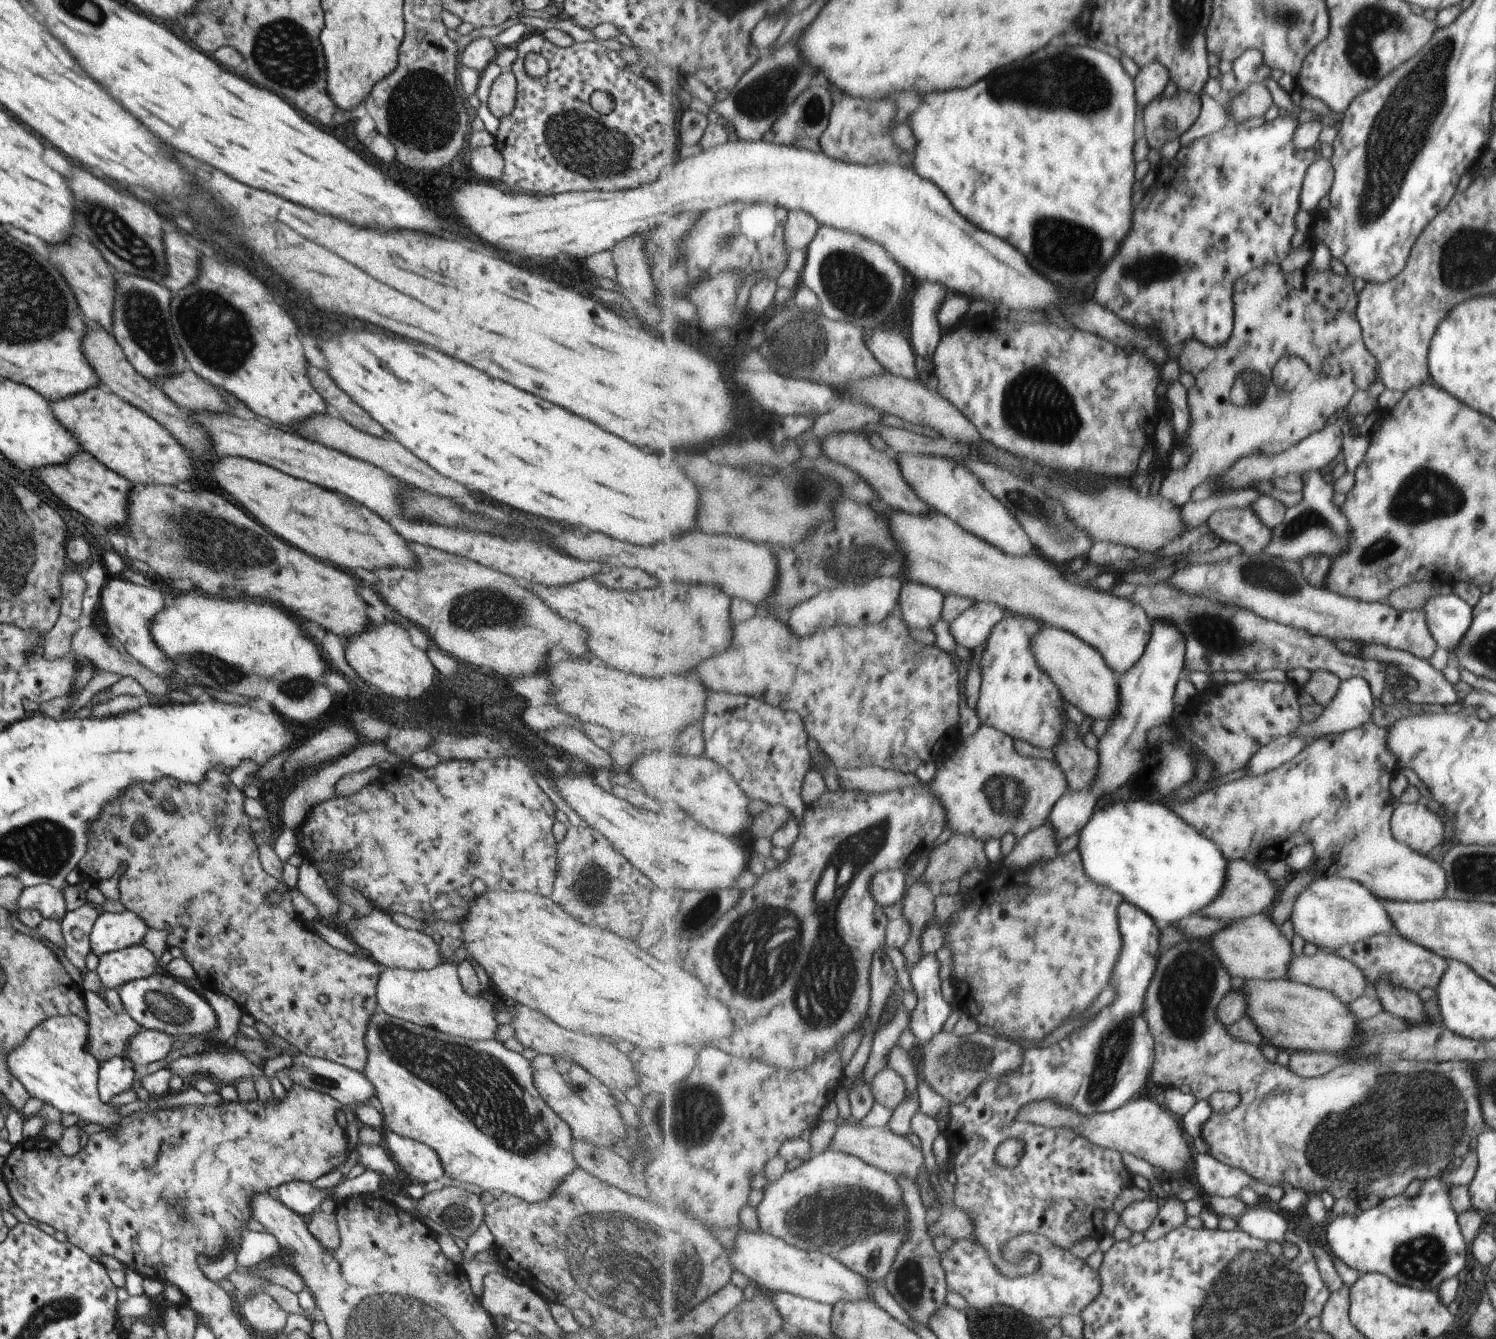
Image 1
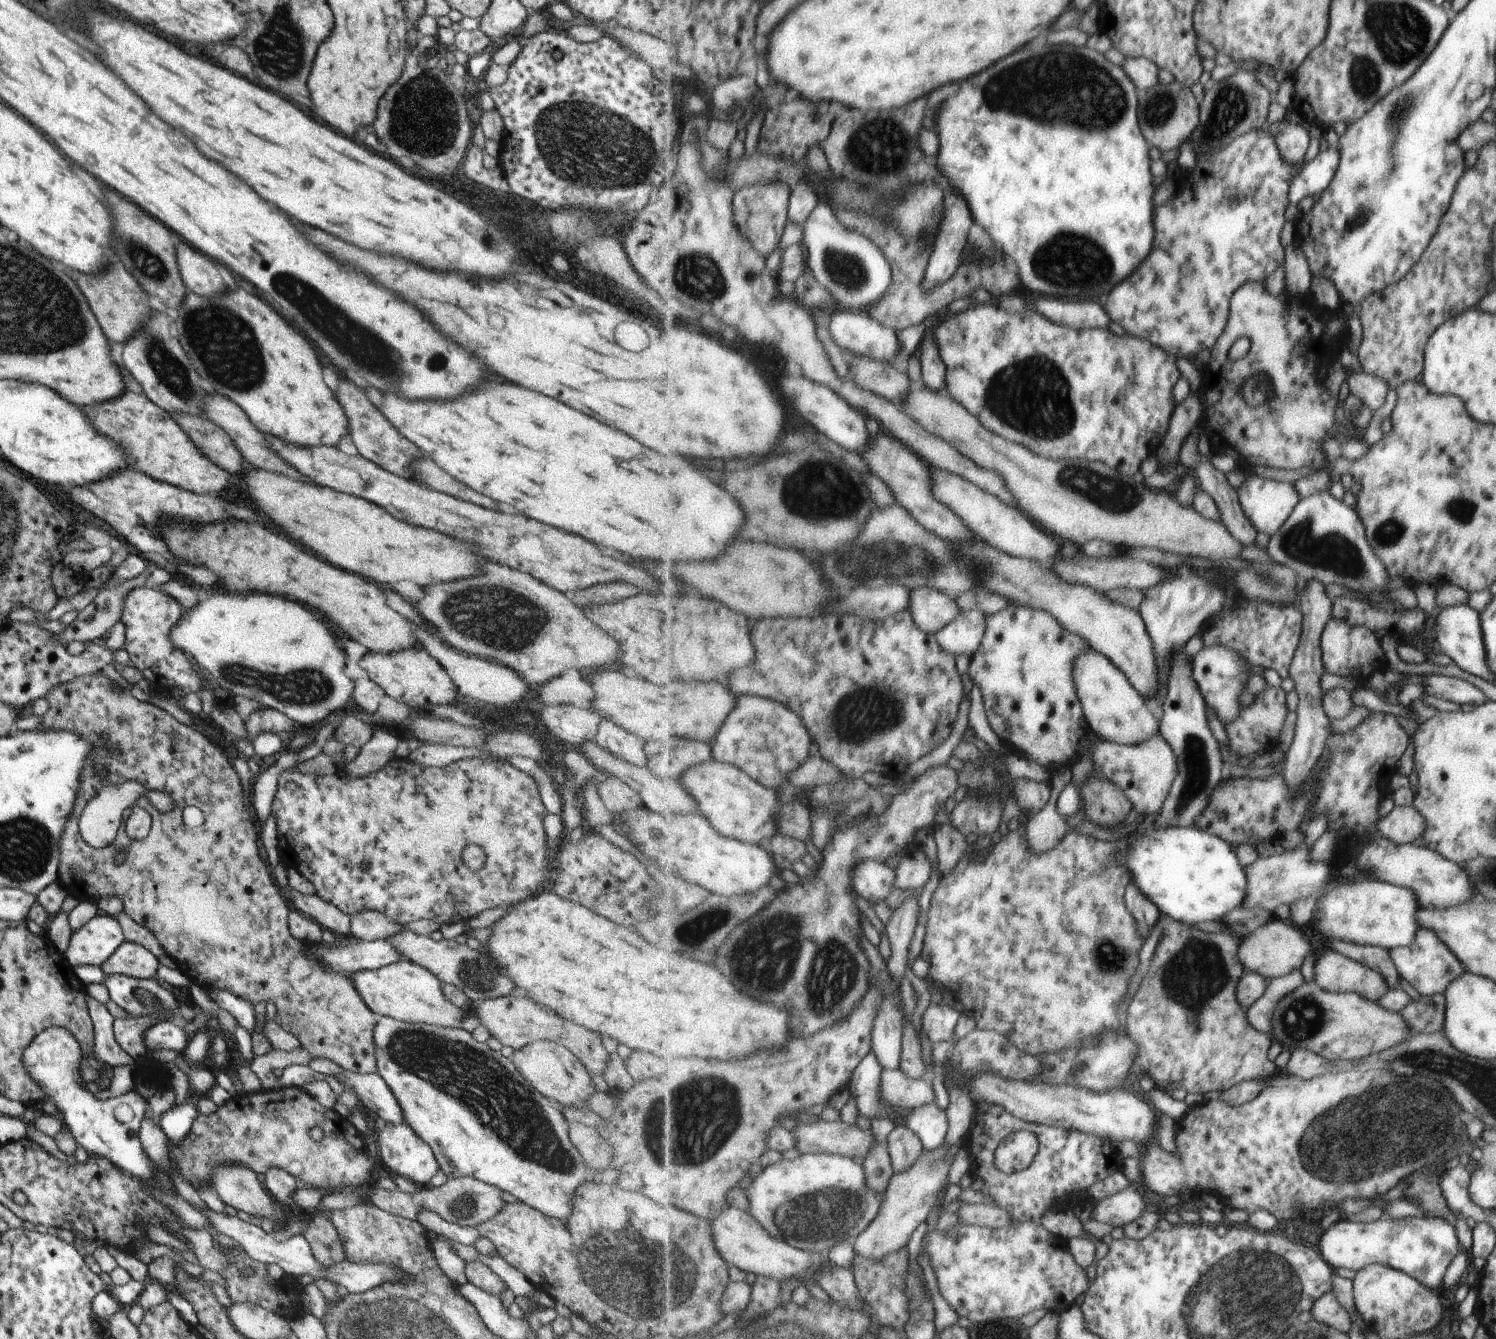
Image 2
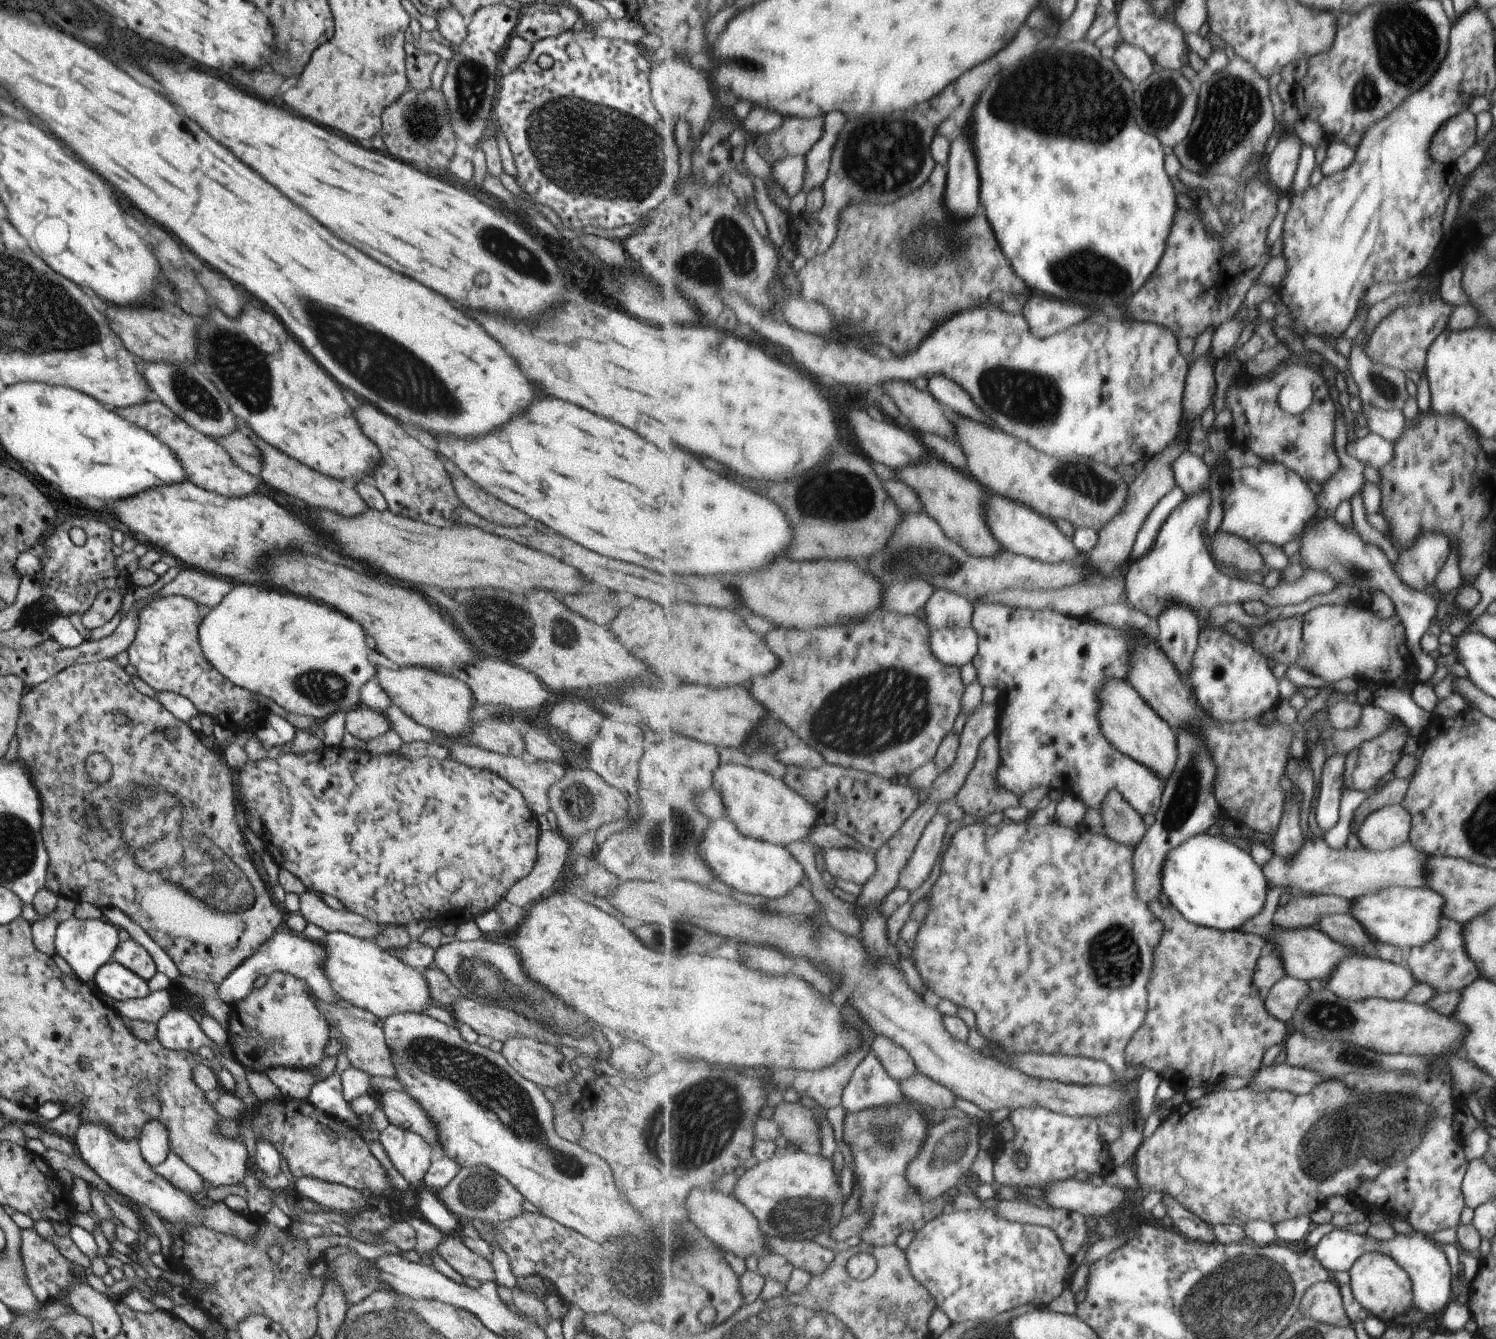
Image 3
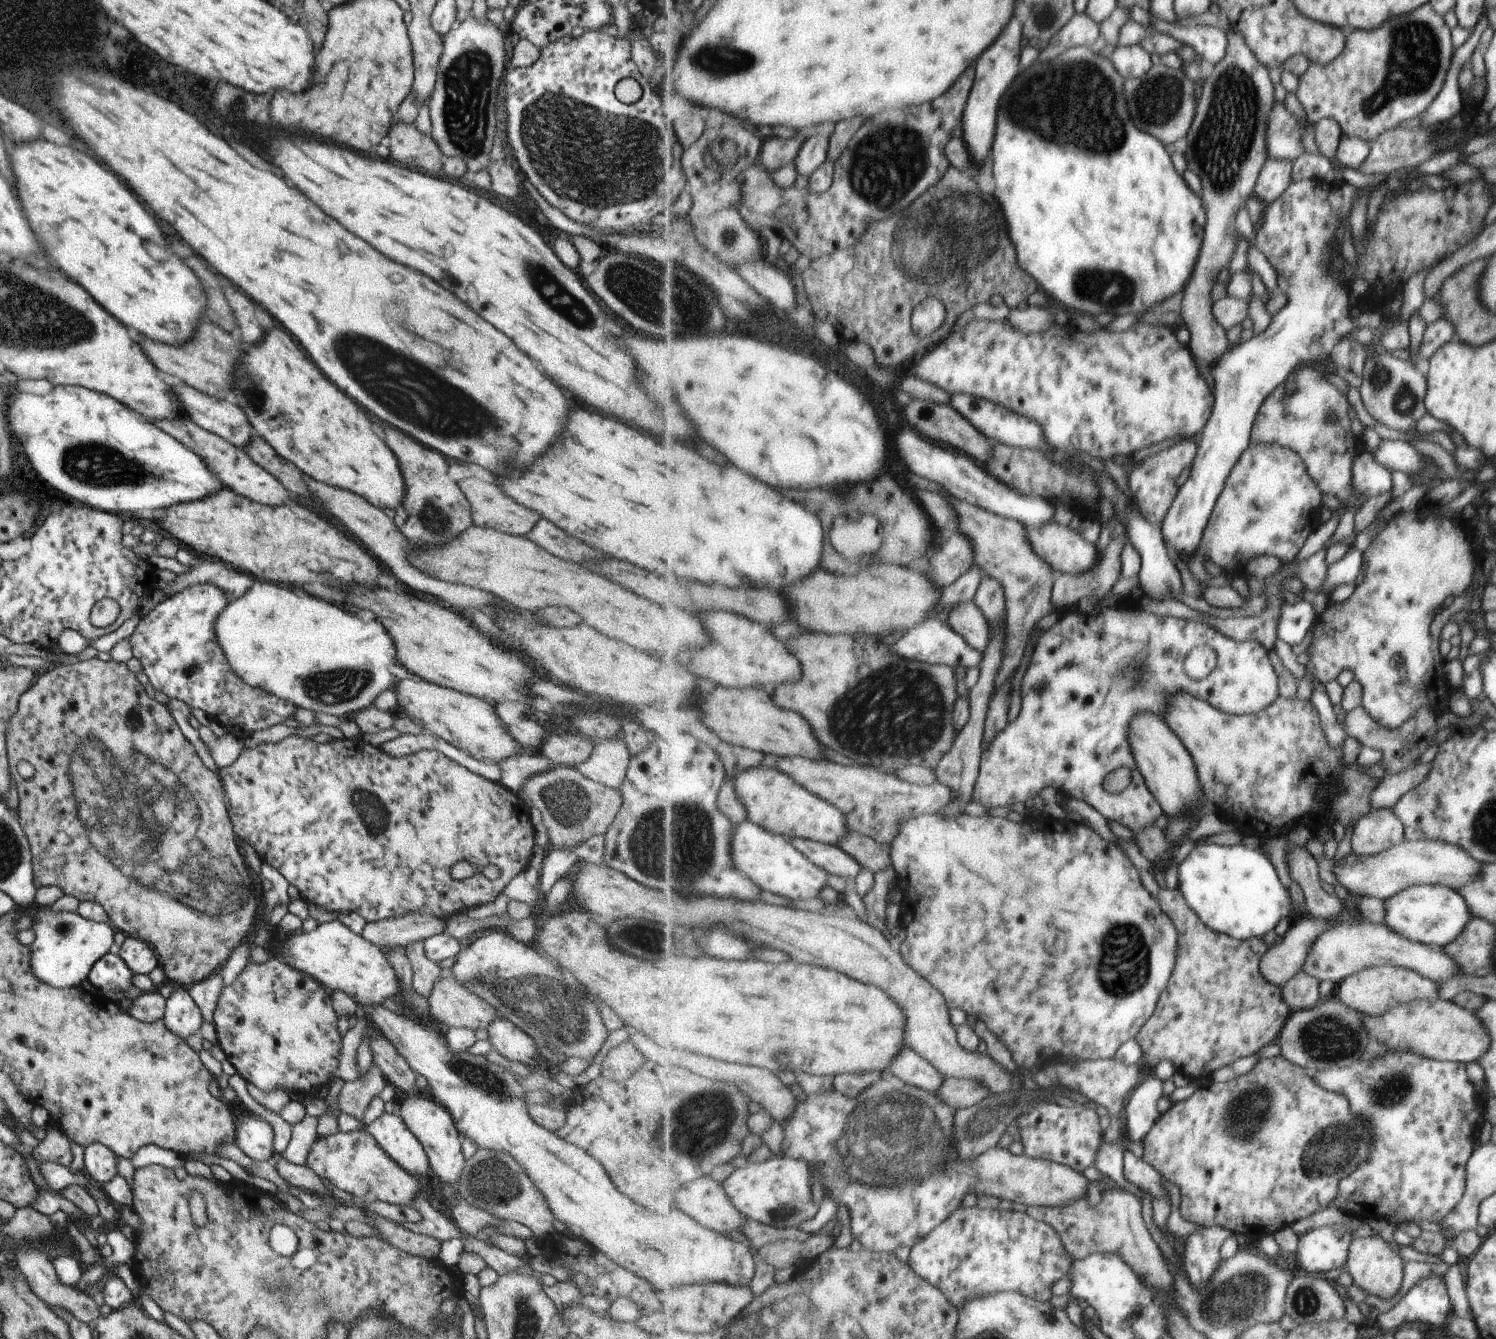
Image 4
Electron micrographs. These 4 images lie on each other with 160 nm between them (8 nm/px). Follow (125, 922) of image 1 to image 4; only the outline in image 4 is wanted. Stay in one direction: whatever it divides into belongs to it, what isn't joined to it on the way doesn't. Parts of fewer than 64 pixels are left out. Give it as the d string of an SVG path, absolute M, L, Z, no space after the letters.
M51 908L32 910L34 942L28 945L32 974L52 988L87 987L87 977L104 954L112 950L115 930L107 922L86 920L79 913L54 912Z

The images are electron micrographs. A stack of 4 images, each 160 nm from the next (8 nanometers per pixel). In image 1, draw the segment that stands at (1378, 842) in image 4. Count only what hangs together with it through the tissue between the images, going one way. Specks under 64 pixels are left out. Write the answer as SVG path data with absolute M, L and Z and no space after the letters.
M1422 801L1416 803L1400 803L1392 819L1392 832L1397 841L1408 845L1423 855L1432 856L1440 844L1445 842L1445 824Z

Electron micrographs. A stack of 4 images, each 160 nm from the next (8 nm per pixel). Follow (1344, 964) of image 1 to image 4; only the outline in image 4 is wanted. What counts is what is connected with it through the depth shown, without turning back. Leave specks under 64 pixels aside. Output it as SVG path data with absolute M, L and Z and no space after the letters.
M1372 966L1344 979L1337 985L1336 995L1347 1008L1352 1008L1363 1015L1379 1016L1388 1012L1388 1008L1398 1006L1398 1004L1438 999L1438 992L1440 992L1440 984L1420 976L1414 970L1396 966Z

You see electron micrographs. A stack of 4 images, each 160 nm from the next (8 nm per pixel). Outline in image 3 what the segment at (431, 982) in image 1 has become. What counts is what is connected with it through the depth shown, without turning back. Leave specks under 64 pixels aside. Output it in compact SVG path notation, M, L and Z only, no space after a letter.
M341 932L328 933L324 938L327 956L323 961L325 975L330 979L336 996L355 1007L372 1012L382 1021L393 1014L422 1013L435 1001L423 971L408 966L374 944L372 940L348 936Z

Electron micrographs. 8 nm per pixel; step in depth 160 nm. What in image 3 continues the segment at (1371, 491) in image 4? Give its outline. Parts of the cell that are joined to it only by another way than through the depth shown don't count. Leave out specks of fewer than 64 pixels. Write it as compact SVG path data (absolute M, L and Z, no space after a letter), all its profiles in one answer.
M1340 412L1335 414L1334 434L1336 434L1336 455L1340 466L1334 474L1323 484L1321 493L1317 496L1320 508L1324 508L1330 515L1342 500L1349 500L1360 492L1363 485L1364 465L1347 453L1347 444L1351 439L1346 419Z

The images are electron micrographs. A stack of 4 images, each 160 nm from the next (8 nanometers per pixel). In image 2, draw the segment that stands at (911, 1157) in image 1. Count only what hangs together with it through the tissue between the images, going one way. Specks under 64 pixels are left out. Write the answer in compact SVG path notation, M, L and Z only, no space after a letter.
M803 1119L799 1123L795 1133L803 1154L834 1153L864 1161L875 1146L872 1130L859 1128L856 1123L841 1120L805 1123Z

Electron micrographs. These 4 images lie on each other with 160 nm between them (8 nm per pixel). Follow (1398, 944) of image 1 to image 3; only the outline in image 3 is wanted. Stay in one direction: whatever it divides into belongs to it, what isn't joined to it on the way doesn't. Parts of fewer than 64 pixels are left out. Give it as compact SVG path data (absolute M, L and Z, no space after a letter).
M1443 917L1439 922L1439 932L1434 939L1411 950L1406 968L1411 971L1416 982L1428 984L1436 993L1460 991L1480 977L1479 969L1467 955L1463 943L1463 925L1448 917Z

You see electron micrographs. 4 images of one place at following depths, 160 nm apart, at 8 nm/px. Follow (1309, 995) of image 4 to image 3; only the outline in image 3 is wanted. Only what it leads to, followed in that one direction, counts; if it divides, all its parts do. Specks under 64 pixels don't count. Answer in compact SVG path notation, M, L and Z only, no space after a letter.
M1287 975L1277 982L1267 994L1267 1009L1270 1015L1290 1023L1299 1009L1300 1003L1312 992L1304 979Z

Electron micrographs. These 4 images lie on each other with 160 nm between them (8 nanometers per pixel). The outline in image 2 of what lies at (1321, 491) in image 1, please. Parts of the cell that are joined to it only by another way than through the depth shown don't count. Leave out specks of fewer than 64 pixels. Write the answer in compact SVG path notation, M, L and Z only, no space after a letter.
M1322 491L1303 498L1290 520L1272 535L1268 552L1279 563L1291 566L1304 580L1320 579L1353 591L1370 592L1390 581L1382 561L1369 547L1365 528L1353 507Z

